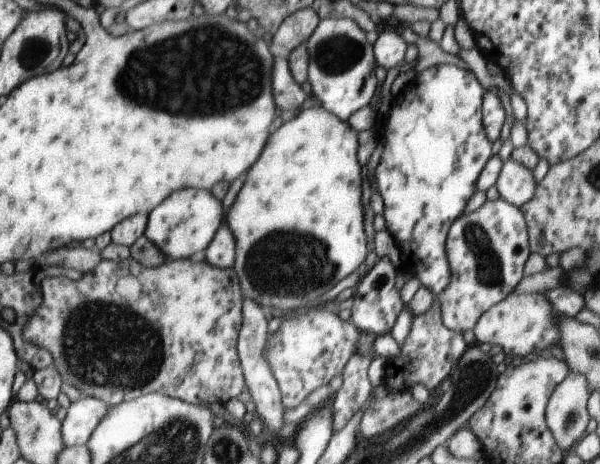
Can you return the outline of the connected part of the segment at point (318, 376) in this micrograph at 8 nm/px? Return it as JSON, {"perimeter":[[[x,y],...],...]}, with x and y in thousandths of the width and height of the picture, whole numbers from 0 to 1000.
{"perimeter":[[[547,664],[517,668],[507,681],[473,690],[453,720],[445,720],[440,767],[467,843],[473,879],[493,879],[517,841],[547,828],[560,806],[568,806],[573,780],[593,754],[597,711],[583,692],[567,690]]]}

